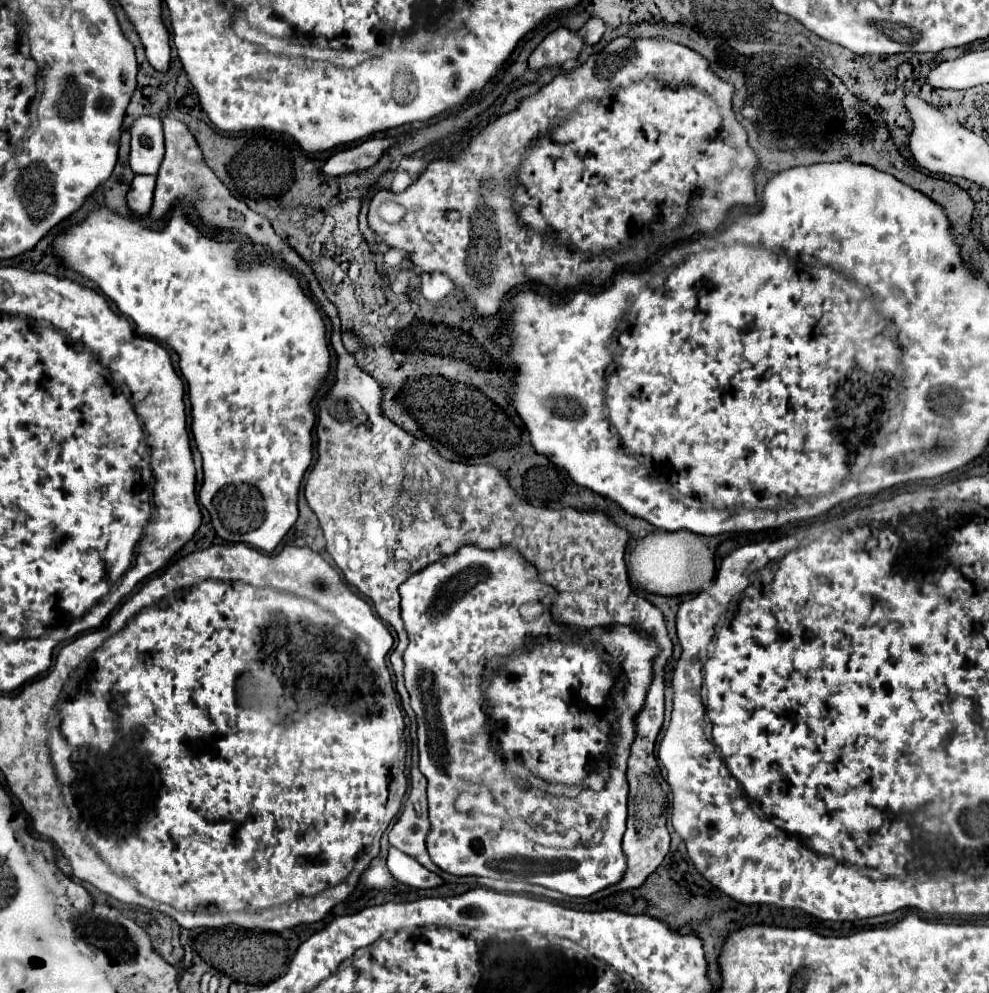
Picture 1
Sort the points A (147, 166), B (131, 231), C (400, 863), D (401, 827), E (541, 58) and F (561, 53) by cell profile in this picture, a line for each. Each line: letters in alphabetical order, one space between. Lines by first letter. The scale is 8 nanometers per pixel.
A
B
C
D
E F

